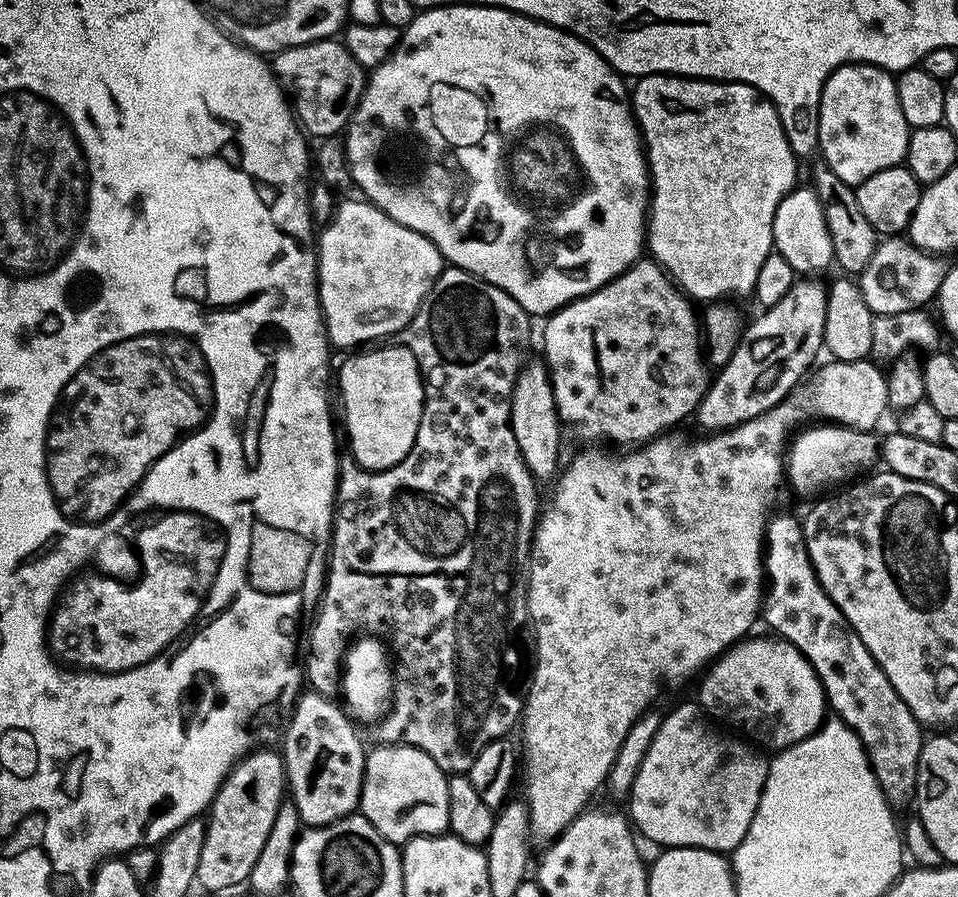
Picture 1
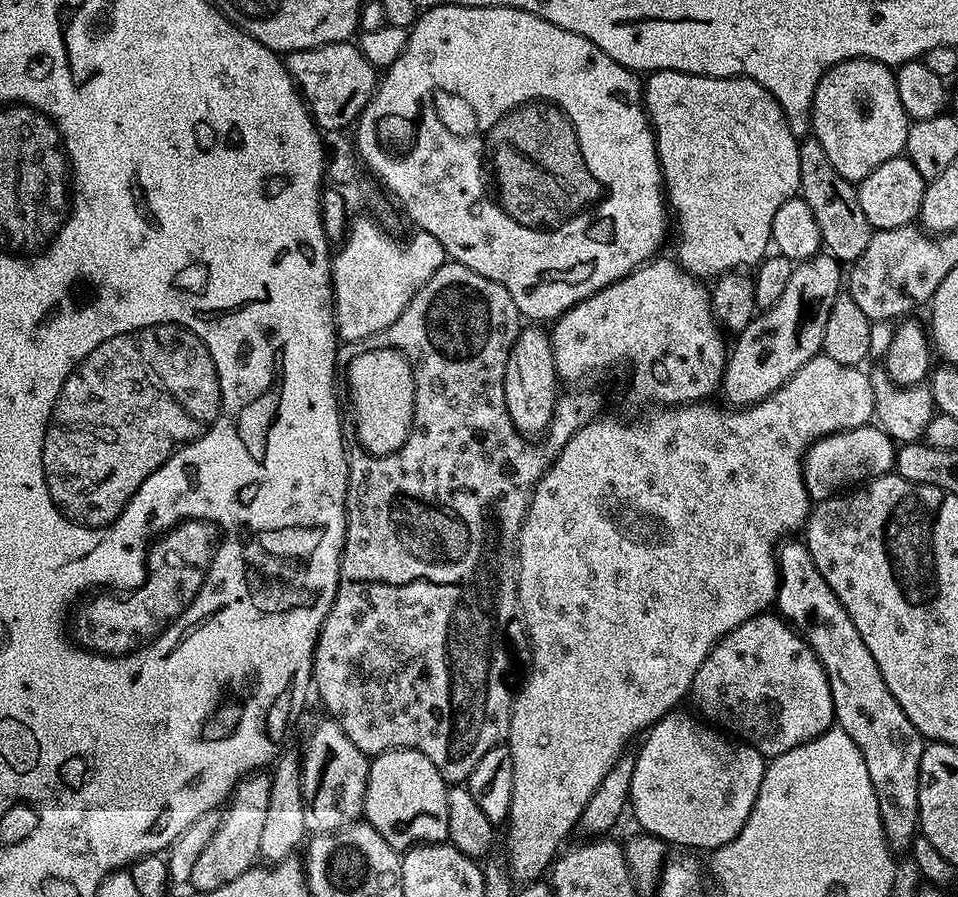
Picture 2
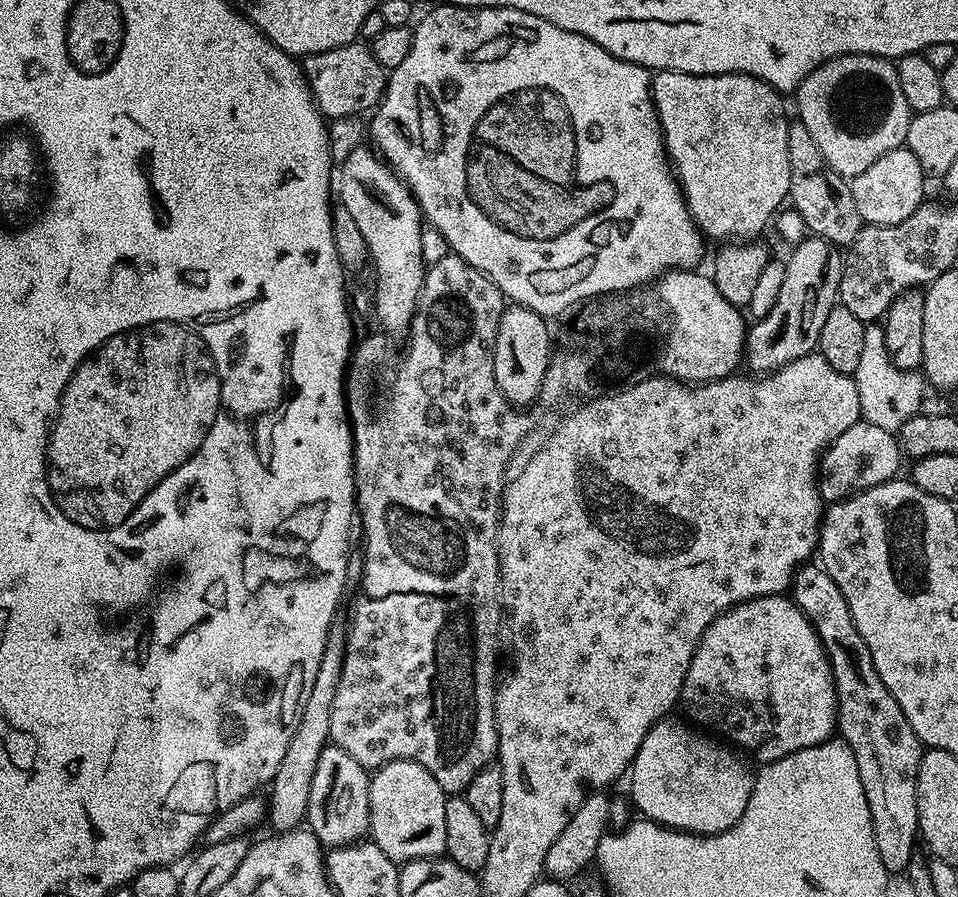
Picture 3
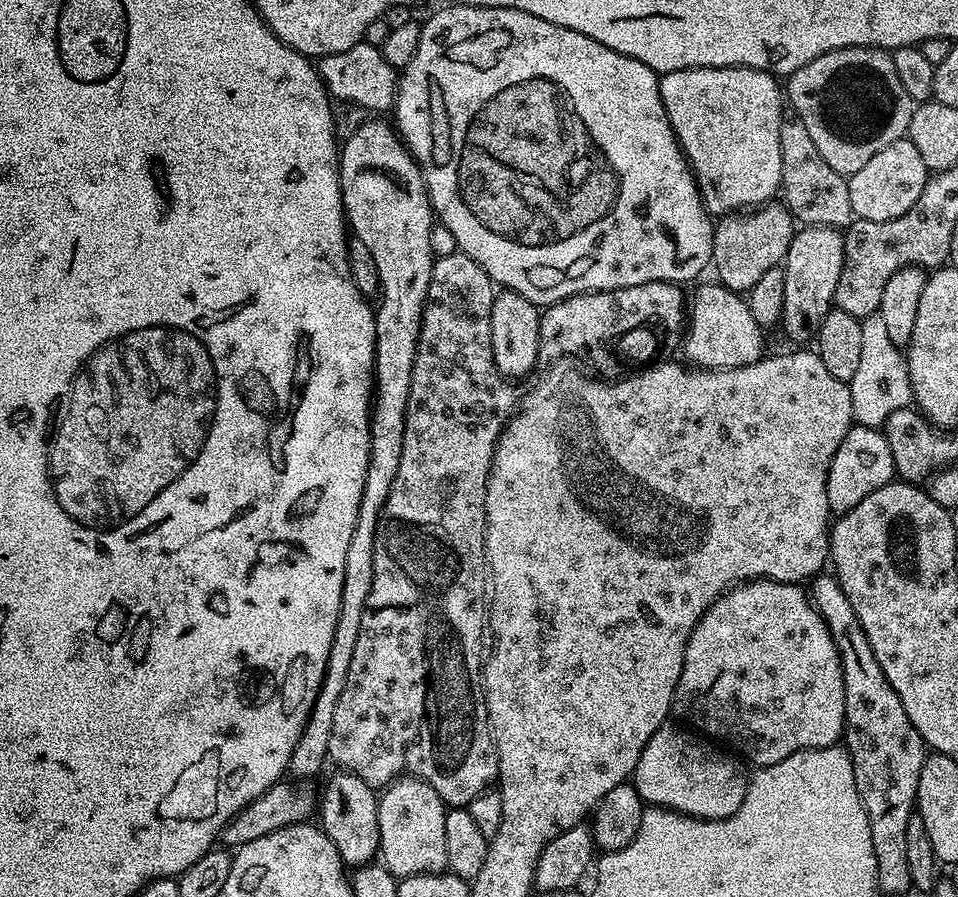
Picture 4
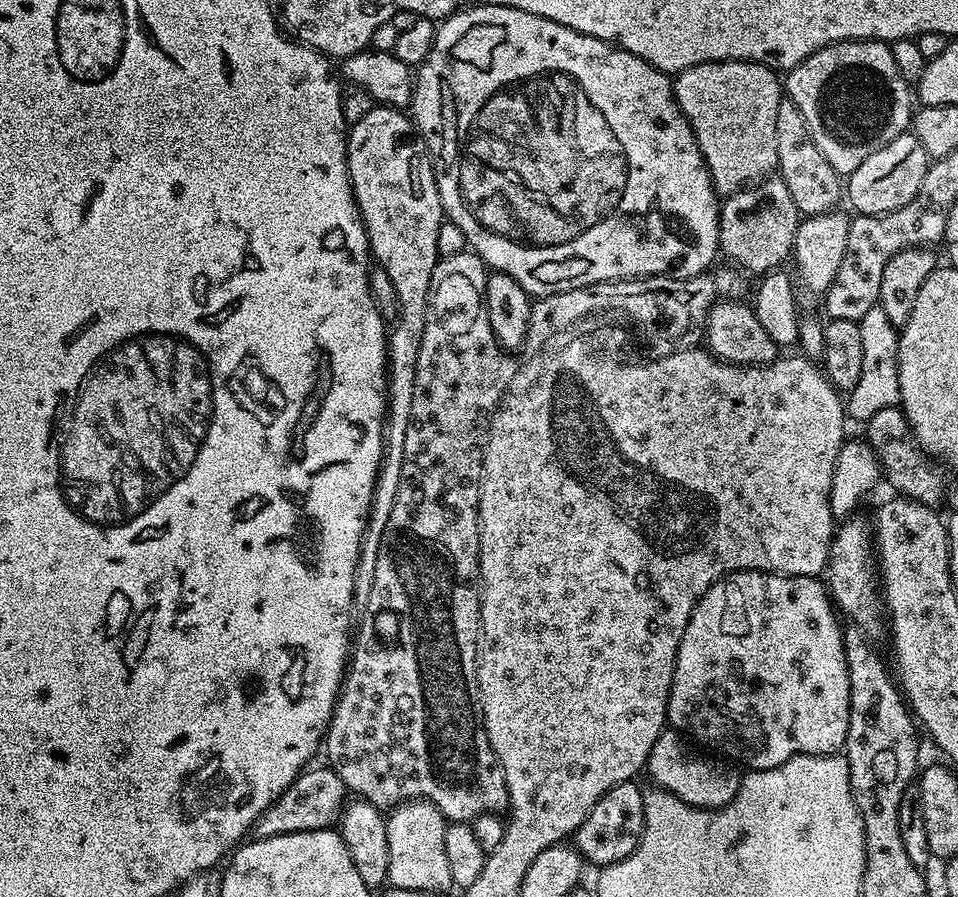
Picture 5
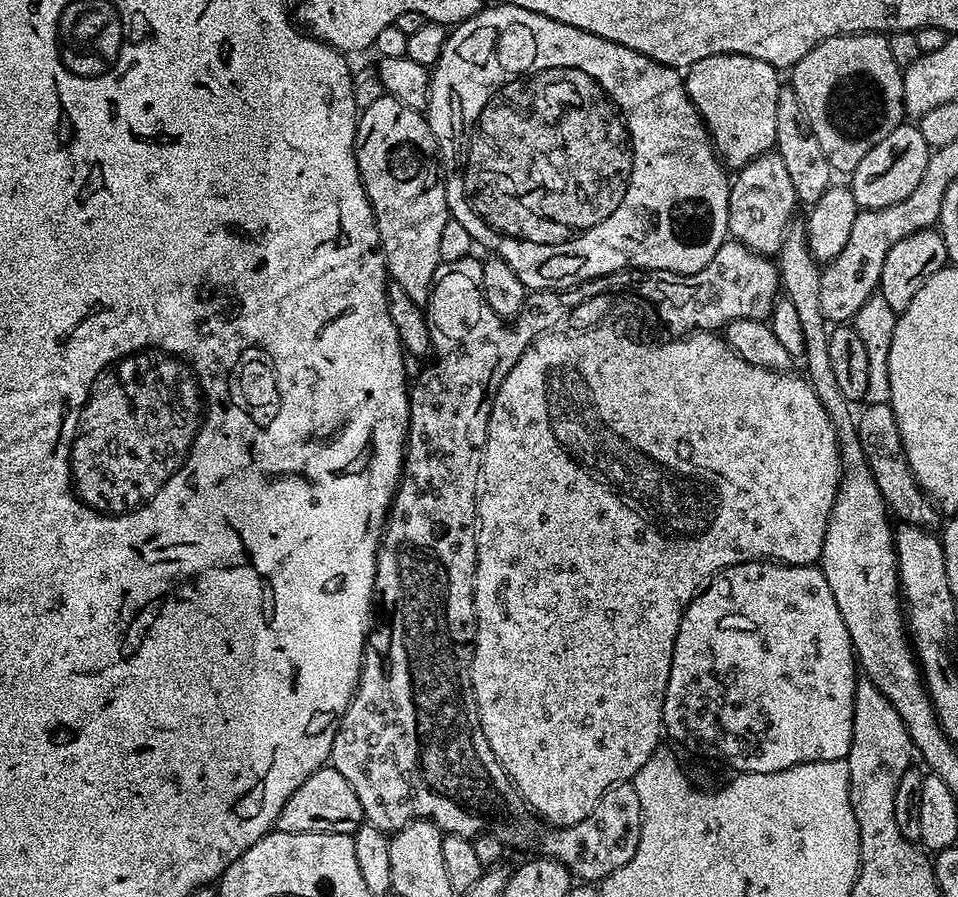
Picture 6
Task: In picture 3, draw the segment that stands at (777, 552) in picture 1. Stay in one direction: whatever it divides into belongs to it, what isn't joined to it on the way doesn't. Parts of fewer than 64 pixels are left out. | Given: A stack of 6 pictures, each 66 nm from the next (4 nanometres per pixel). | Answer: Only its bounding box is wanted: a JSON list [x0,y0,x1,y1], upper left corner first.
[790,562,922,874]

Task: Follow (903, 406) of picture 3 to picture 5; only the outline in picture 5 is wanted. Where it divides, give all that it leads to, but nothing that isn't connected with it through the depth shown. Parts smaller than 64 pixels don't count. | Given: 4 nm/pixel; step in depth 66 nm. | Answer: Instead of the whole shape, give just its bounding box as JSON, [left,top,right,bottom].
[846,306,900,422]

